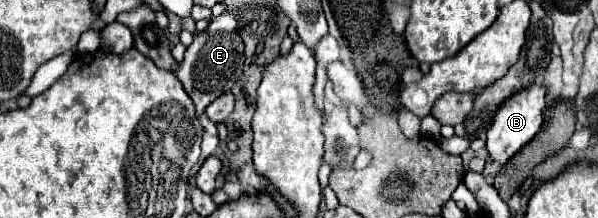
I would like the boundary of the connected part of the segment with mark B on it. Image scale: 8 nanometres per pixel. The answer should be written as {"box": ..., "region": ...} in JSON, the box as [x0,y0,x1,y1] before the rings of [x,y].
{"box":[486,81,546,165],"region":[[[534,81],[534,85],[528,85],[528,89],[514,93],[508,101],[504,101],[504,105],[500,105],[496,117],[492,119],[492,125],[488,127],[488,141],[486,141],[486,149],[494,161],[500,161],[500,165],[504,165],[516,151],[520,151],[538,133],[542,125],[542,111],[546,107],[544,95],[546,95],[546,85],[542,81]]]}

